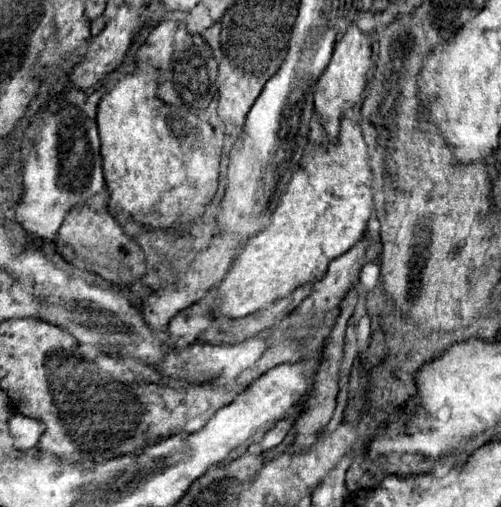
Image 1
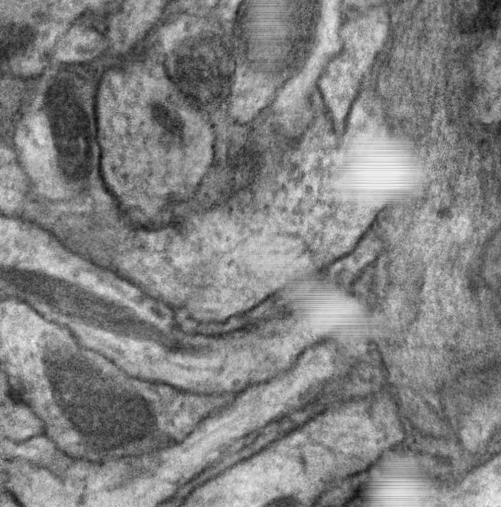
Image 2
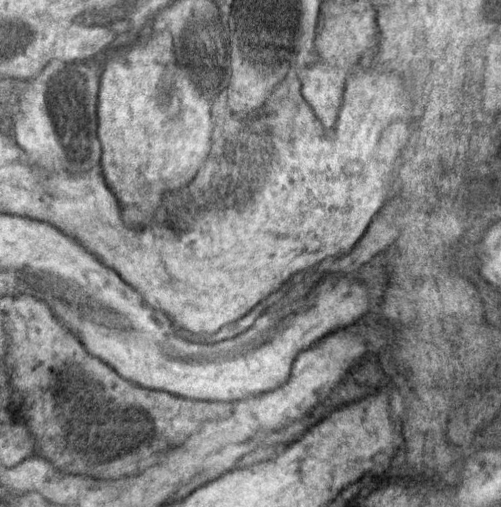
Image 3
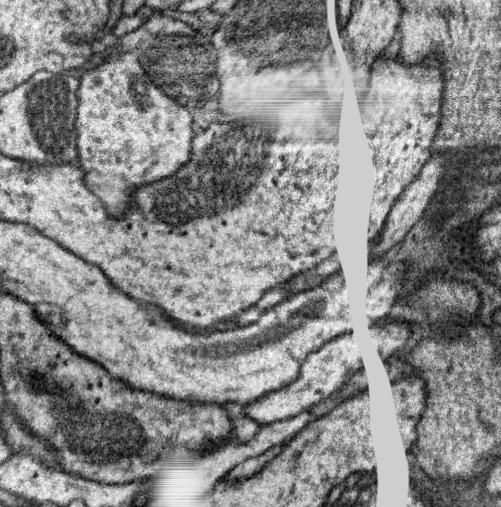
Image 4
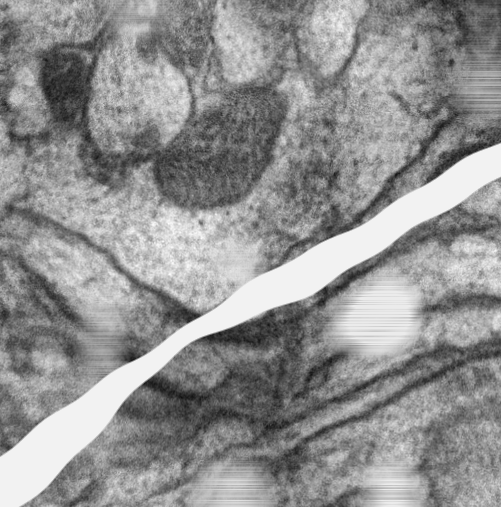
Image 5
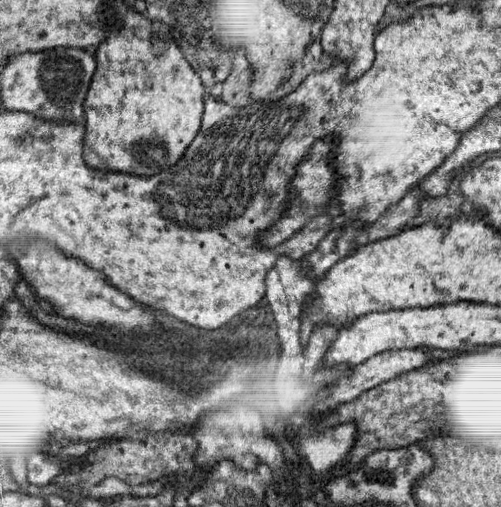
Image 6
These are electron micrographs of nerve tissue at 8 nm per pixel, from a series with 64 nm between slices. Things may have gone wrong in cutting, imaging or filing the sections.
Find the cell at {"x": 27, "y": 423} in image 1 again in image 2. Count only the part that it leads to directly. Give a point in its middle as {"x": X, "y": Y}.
{"x": 18, "y": 422}

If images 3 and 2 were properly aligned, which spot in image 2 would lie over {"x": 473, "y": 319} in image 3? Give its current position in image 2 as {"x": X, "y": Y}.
{"x": 469, "y": 323}

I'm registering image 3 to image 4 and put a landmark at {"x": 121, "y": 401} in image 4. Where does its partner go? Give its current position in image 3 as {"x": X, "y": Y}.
{"x": 134, "y": 399}

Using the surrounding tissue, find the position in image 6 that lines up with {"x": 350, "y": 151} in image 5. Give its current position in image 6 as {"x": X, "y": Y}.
{"x": 356, "y": 163}

